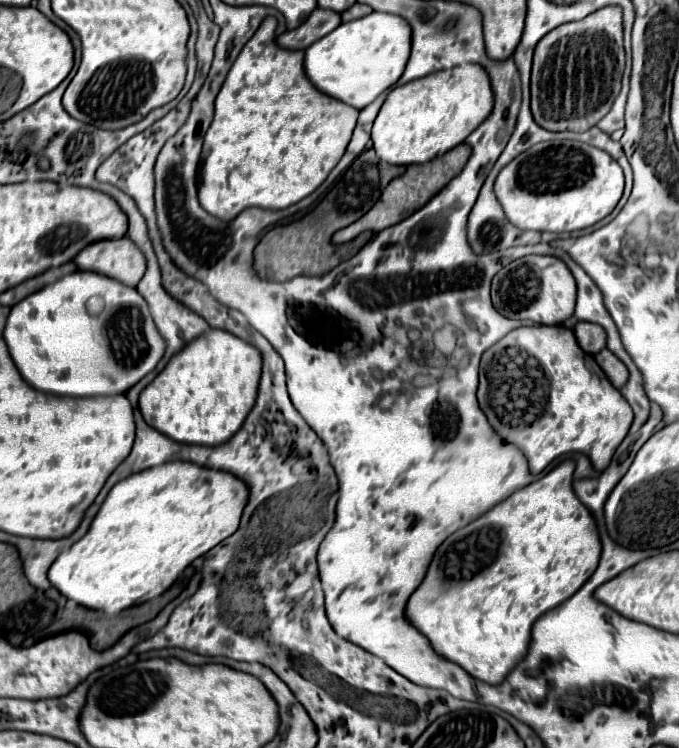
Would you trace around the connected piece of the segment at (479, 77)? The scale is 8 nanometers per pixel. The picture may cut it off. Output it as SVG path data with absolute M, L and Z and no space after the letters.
M460 64L458 68L450 68L446 72L434 72L430 76L410 80L402 86L396 86L386 96L372 126L374 150L378 158L386 160L388 164L404 164L404 166L424 164L462 144L490 116L492 108L494 108L494 90L488 72L480 64Z

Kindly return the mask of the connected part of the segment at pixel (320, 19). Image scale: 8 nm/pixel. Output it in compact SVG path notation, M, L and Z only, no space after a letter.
M316 8L298 28L286 30L284 34L280 34L276 38L276 42L282 48L306 50L308 46L312 46L316 40L324 38L328 32L332 32L340 24L342 24L342 20L340 20L340 14L338 12Z

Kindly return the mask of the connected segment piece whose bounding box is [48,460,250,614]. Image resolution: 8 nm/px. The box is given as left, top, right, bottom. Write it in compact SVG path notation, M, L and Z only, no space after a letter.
M182 460L166 462L158 468L148 468L146 472L128 476L108 492L86 536L56 558L48 570L48 580L76 604L104 610L108 614L118 614L124 608L152 600L164 594L196 558L238 530L248 494L246 482L234 474Z

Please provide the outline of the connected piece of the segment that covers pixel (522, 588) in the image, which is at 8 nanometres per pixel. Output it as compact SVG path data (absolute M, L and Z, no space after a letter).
M560 462L546 476L446 538L436 550L424 582L408 600L406 616L430 640L432 648L486 684L500 684L524 660L536 618L570 598L598 566L602 552L598 528L590 510L572 490L572 474L574 462Z

